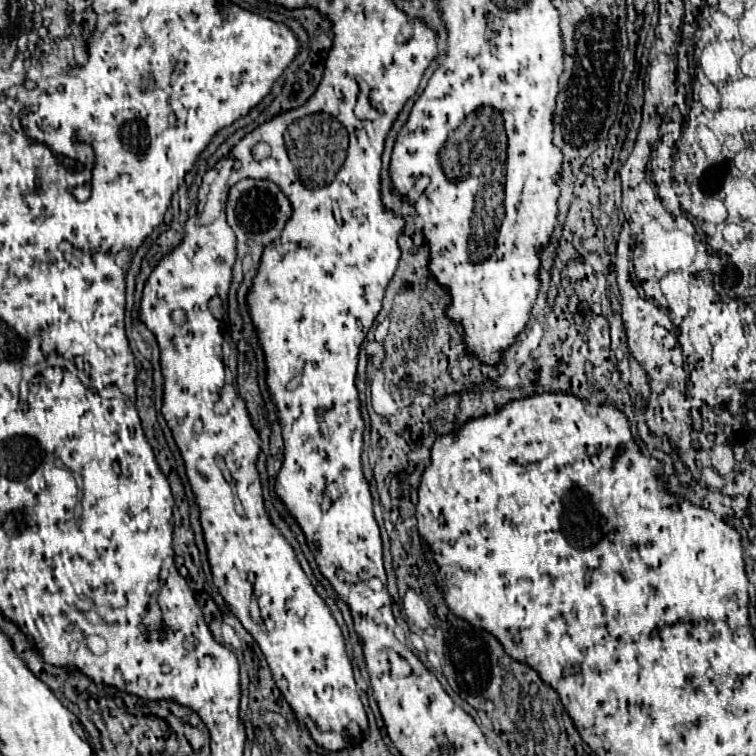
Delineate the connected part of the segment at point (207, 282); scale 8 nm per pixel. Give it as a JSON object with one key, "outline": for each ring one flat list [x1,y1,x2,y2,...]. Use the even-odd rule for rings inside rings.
{"outline":[[225,209,210,225,194,225,192,219,184,223,184,239,182,243,168,253,156,269,150,273,140,301,140,321,154,333,160,347,160,369,164,369,164,403,162,415,174,435,174,441,180,449,180,455,186,465,186,477,194,491,196,505,200,511,200,525,204,531,204,541,208,549,208,561,212,571,212,581,218,587,220,595,228,603,230,611,240,619,244,629,256,639,260,645,272,677,282,691,284,699,294,709,298,721,302,721,314,741,328,751,338,751,350,745,346,731,364,731,368,727,368,719,364,707,360,703,352,665,344,649,344,637,334,621,330,609,314,591,310,579,304,575,290,543,280,535,280,531,270,523,264,501,262,501,262,485,256,471,256,457,260,453,260,437,250,423,248,411,242,411,244,401,238,399,238,411,226,411,218,415,214,411,214,403,220,401,220,391,226,383,226,363,224,363,224,331,218,331,218,323,226,319,224,305,228,297,228,287,232,279,232,265,236,261,236,237,228,227],[172,309,184,309,188,313,188,321,184,325,176,325,174,321,166,321],[214,335,214,347,206,347,206,339],[202,421,202,431,194,431,194,423],[234,499,240,499,244,507,244,515,238,515,234,509],[256,597,260,607,260,615,264,627,258,627,250,619,250,601]]}

